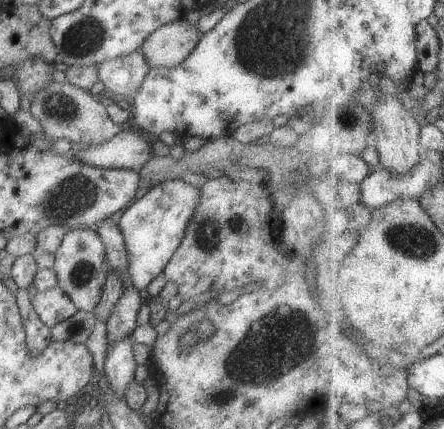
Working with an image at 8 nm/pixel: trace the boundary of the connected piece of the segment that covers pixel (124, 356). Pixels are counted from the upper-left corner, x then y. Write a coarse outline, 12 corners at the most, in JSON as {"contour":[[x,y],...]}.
{"contour":[[130,337],[107,349],[104,374],[124,397],[135,381]]}

